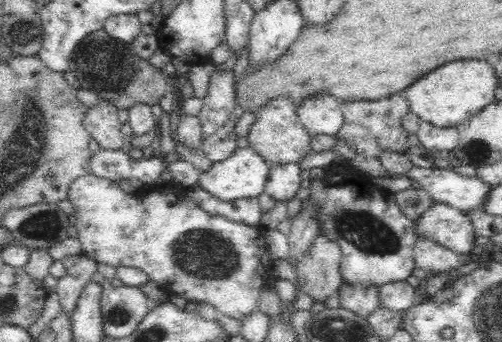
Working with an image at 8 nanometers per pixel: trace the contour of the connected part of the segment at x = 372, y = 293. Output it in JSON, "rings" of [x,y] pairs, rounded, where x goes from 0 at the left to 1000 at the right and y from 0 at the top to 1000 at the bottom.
{"rings":[[[683,825],[671,860],[677,865],[679,901],[729,930],[757,895],[753,857],[751,833],[703,839]]]}

